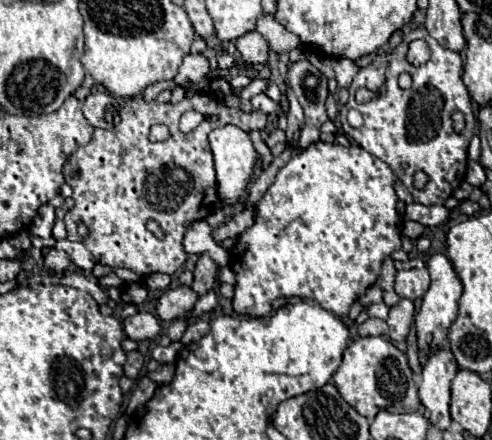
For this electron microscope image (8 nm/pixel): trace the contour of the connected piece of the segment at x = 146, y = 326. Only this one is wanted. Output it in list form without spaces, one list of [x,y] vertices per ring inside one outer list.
[[[138,312],[134,316],[128,316],[124,320],[124,332],[130,340],[140,342],[140,340],[150,340],[160,332],[158,318],[150,312]]]

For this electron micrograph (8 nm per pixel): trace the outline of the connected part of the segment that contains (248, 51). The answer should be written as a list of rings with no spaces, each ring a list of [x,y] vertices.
[[[256,30],[240,36],[236,40],[236,48],[242,54],[242,60],[248,64],[264,64],[268,60],[268,42]]]

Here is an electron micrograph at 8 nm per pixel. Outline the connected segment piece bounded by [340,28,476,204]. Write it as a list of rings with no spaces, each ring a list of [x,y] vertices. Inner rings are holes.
[[[416,28],[404,36],[402,44],[392,54],[378,52],[374,62],[368,64],[366,68],[362,68],[354,76],[354,82],[348,88],[348,92],[350,92],[350,100],[346,106],[340,108],[340,120],[342,120],[342,128],[344,128],[346,136],[350,140],[354,138],[354,142],[360,148],[364,148],[368,154],[384,160],[396,172],[396,176],[402,180],[402,184],[410,190],[410,194],[414,196],[414,202],[444,204],[466,178],[466,164],[468,164],[466,152],[468,152],[468,144],[476,132],[476,118],[472,112],[472,100],[470,100],[466,86],[462,84],[462,58],[460,58],[460,54],[440,46],[426,32],[426,28]],[[416,38],[424,40],[428,44],[428,48],[432,50],[430,60],[426,64],[420,64],[420,66],[412,66],[406,58],[408,44]],[[402,72],[408,72],[414,80],[412,88],[408,88],[408,90],[398,88],[398,74],[402,74]],[[360,86],[366,86],[370,90],[382,90],[384,94],[372,102],[356,104],[354,92]],[[350,108],[358,110],[364,116],[362,128],[352,128],[346,122],[346,114]],[[456,108],[468,108],[468,122],[466,122],[466,128],[462,134],[456,134],[452,130],[450,114]],[[404,162],[408,166],[400,174],[400,164],[404,164]],[[416,170],[426,172],[430,178],[424,190],[416,190],[412,184],[412,174]]]

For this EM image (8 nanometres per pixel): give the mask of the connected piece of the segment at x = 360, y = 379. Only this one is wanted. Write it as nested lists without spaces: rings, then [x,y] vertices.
[[[368,336],[350,342],[332,382],[336,384],[344,400],[368,420],[372,420],[380,410],[402,414],[418,412],[422,406],[406,356],[386,336]]]

